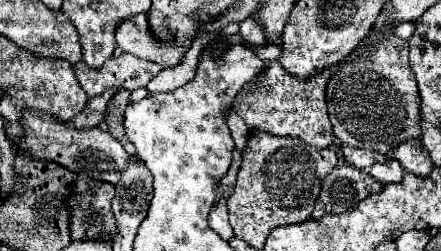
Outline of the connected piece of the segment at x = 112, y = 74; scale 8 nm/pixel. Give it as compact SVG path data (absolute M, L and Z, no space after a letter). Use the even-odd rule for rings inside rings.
M121 53L117 57L115 55L109 57L99 69L89 67L83 61L75 63L73 69L75 69L75 77L79 85L93 99L111 87L119 87L127 91L145 87L155 75L163 71L163 65L141 59L137 55Z

